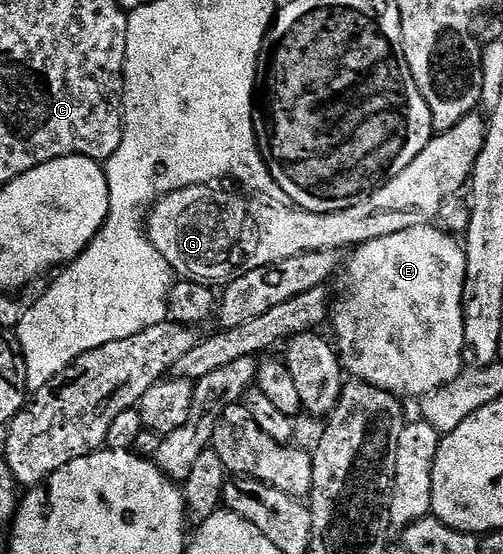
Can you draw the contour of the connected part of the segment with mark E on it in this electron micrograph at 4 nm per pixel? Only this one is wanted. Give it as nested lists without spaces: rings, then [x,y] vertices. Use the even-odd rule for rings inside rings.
[[[436,224],[416,225],[407,231],[395,231],[395,235],[383,235],[383,239],[371,239],[367,243],[356,246],[349,257],[349,270],[345,273],[345,290],[341,298],[334,300],[331,305],[331,325],[333,321],[333,333],[337,336],[335,348],[341,359],[342,370],[350,378],[365,381],[369,385],[379,387],[383,391],[393,393],[402,399],[414,397],[420,399],[428,393],[434,393],[444,385],[449,385],[463,371],[465,360],[465,344],[463,343],[463,319],[465,318],[465,304],[463,303],[463,291],[465,290],[465,276],[467,275],[467,263],[465,251],[460,240],[457,241],[449,233],[436,229]]]

